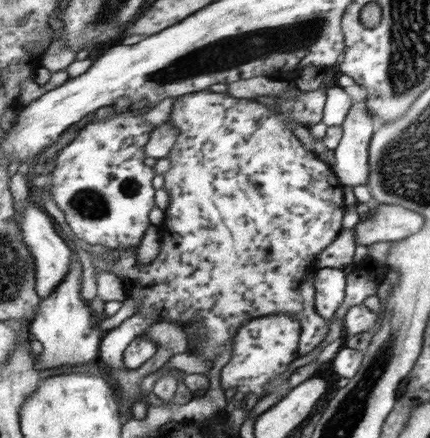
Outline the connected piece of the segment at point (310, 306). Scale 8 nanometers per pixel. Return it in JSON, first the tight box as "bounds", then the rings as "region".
{"bounds":[91,87,346,363],"region":[[[321,87],[315,91],[302,91],[298,98],[277,96],[275,97],[276,106],[269,106],[268,103],[259,103],[256,100],[236,98],[227,92],[210,92],[208,89],[176,98],[168,123],[176,127],[179,133],[172,150],[166,156],[171,162],[171,169],[163,174],[162,188],[168,193],[169,203],[165,210],[162,228],[159,230],[160,250],[150,264],[139,264],[137,248],[111,249],[105,257],[93,254],[91,256],[97,279],[102,271],[110,271],[118,275],[124,281],[129,297],[138,305],[138,314],[143,317],[155,319],[157,322],[171,321],[184,325],[185,328],[187,325],[198,324],[199,350],[191,351],[191,354],[205,360],[209,359],[212,363],[215,363],[219,354],[223,352],[223,348],[227,348],[229,341],[233,340],[233,336],[238,335],[238,331],[246,322],[278,313],[291,314],[300,319],[302,339],[301,345],[299,345],[299,358],[311,353],[327,337],[330,324],[315,309],[315,292],[318,289],[315,277],[317,269],[314,265],[316,265],[316,259],[320,257],[320,253],[323,253],[338,238],[343,229],[343,215],[345,215],[346,208],[345,197],[343,197],[345,189],[333,168],[327,162],[321,161],[314,152],[305,149],[303,142],[296,137],[295,126],[296,123],[300,123],[300,125],[311,127],[323,121],[327,101],[326,90],[327,88]]]}

